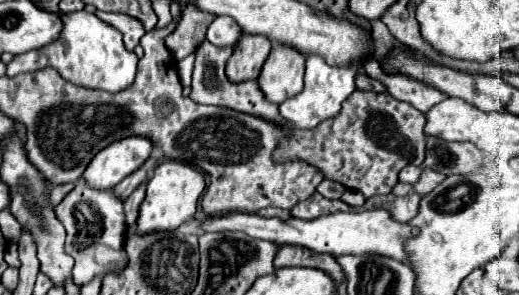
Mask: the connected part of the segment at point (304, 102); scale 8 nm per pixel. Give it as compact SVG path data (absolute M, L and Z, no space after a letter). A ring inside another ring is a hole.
M309 55L305 69L305 87L299 95L279 105L281 117L293 123L293 127L297 129L315 129L321 121L337 117L337 113L341 111L341 103L355 91L355 73L355 67L331 67L319 55Z

